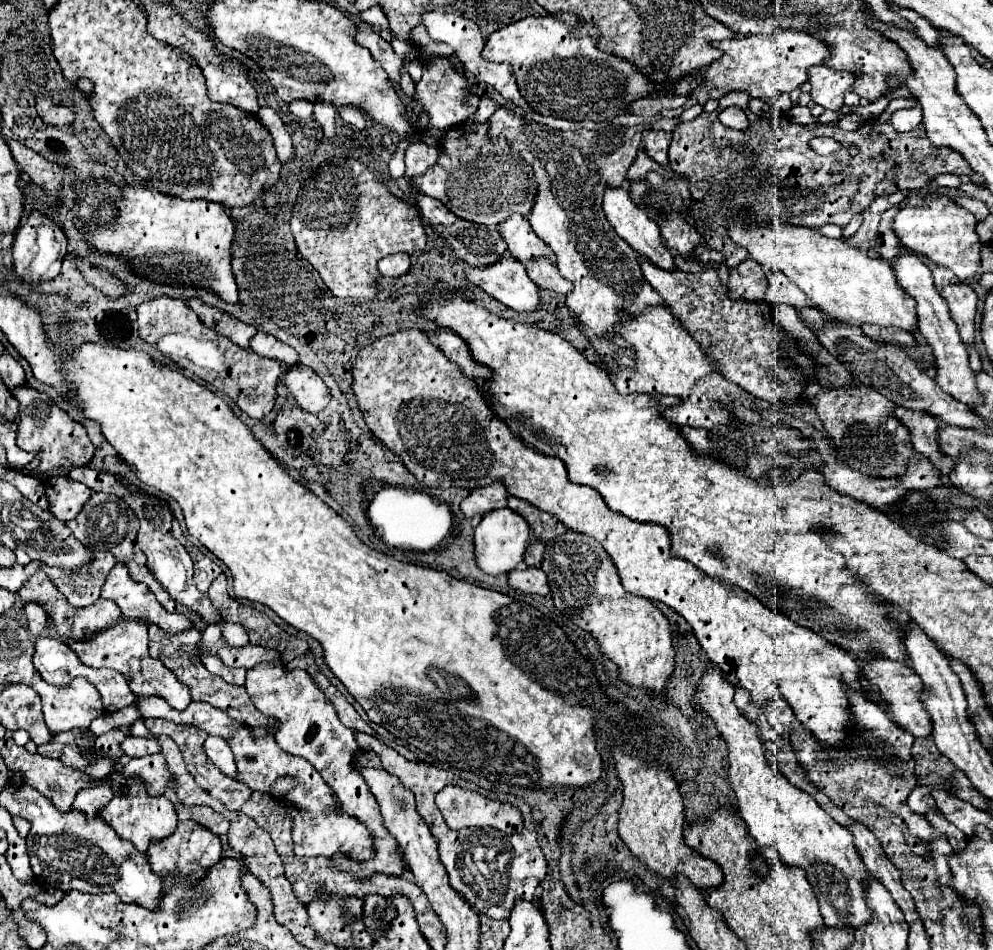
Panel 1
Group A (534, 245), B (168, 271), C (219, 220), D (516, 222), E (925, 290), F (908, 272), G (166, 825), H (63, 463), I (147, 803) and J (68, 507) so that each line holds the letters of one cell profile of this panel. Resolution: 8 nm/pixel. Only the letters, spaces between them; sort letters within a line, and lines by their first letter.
A D
B C
E F
G I
H
J

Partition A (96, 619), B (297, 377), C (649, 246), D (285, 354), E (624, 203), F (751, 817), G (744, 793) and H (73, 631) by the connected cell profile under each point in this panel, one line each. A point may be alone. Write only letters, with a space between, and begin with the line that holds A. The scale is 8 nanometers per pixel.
A H
B
C E
D
F G

